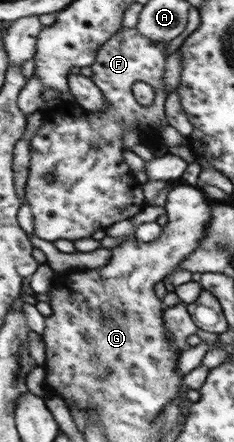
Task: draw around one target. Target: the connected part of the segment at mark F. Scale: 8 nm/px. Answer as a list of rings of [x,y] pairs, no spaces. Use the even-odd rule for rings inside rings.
[[[136,27],[119,29],[99,49],[95,61],[89,66],[93,74],[90,78],[102,91],[105,104],[104,111],[94,113],[80,106],[75,100],[63,100],[52,107],[42,110],[43,125],[30,138],[29,180],[25,186],[25,200],[30,205],[33,216],[34,237],[54,242],[54,240],[80,240],[90,238],[97,230],[105,230],[115,222],[126,220],[137,215],[146,206],[142,186],[144,179],[134,176],[129,164],[122,155],[123,134],[132,129],[136,131],[141,142],[148,148],[164,145],[158,128],[168,124],[165,117],[164,102],[170,92],[163,83],[165,69],[166,44],[154,42],[141,34]],[[136,82],[146,82],[155,91],[155,98],[150,106],[140,105],[132,94],[132,86]],[[46,174],[52,174],[56,182],[48,184],[44,180]]]

